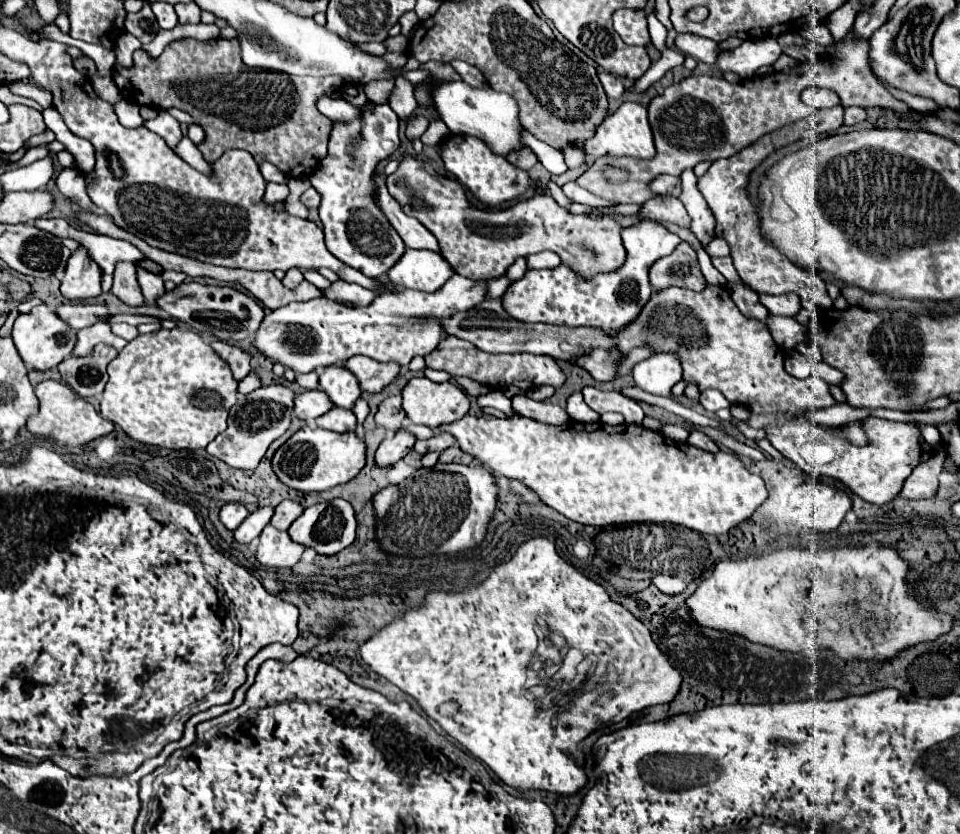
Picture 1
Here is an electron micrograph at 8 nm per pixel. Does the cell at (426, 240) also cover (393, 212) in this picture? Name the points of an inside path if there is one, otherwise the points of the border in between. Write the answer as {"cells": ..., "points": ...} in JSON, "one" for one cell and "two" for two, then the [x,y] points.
{"cells":"one","points":[[422,231],[399,215]]}

